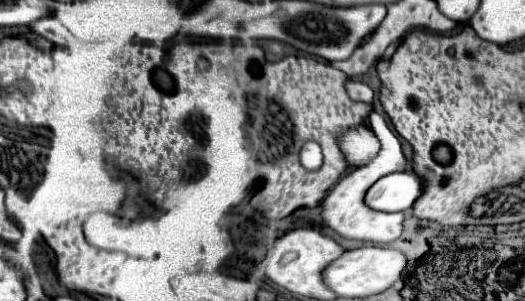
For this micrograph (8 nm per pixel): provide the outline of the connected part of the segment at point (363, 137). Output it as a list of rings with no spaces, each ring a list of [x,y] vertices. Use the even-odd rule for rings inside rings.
[[[356,125],[338,137],[338,147],[348,167],[362,167],[380,153],[380,141],[368,125]]]

